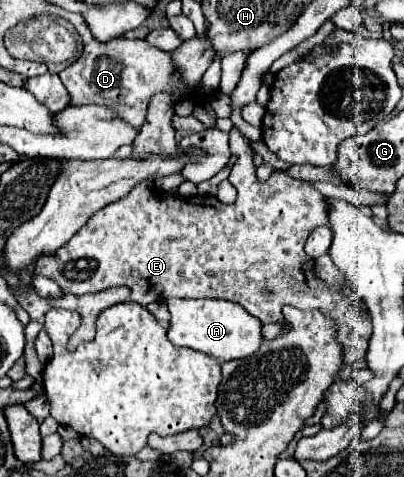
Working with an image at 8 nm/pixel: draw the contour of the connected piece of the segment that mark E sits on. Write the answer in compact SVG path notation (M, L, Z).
M232 128L230 130L230 150L232 154L238 154L238 160L236 164L232 166L232 172L230 172L230 182L234 184L238 196L234 200L234 204L222 204L218 198L214 196L168 196L168 192L162 192L162 190L156 190L154 184L150 180L144 180L140 184L136 184L132 188L130 194L126 194L124 198L104 206L102 210L98 210L96 214L90 216L90 220L86 222L86 226L82 226L78 230L78 234L74 234L62 248L58 248L54 254L42 254L38 260L36 260L36 272L54 280L64 292L74 292L76 296L82 296L82 294L90 294L90 292L102 292L102 290L108 290L108 288L114 288L114 286L128 286L132 290L130 294L130 300L140 304L140 306L148 306L150 302L156 300L166 300L167 298L222 298L222 300L230 300L230 302L236 302L240 306L244 306L248 312L252 312L252 316L256 316L262 324L282 324L286 328L290 328L290 324L286 322L286 318L282 316L282 306L284 304L292 304L294 308L300 308L300 310L320 310L322 314L326 314L336 326L338 326L338 332L336 332L336 340L338 344L342 346L344 350L344 356L342 356L342 362L354 370L362 368L366 364L366 354L368 354L368 340L372 336L372 322L370 322L370 314L368 310L362 310L360 308L360 302L362 298L358 298L358 292L354 292L352 288L348 288L346 292L340 292L336 286L330 286L328 282L319 279L316 276L314 269L314 260L310 258L306 252L304 252L304 238L306 234L310 234L310 230L314 230L314 226L320 226L320 224L326 224L326 210L322 210L322 194L310 186L308 182L304 180L296 180L296 178L290 178L288 174L272 174L266 182L260 182L256 178L256 166L252 162L252 148L250 148L250 142L236 130Z

